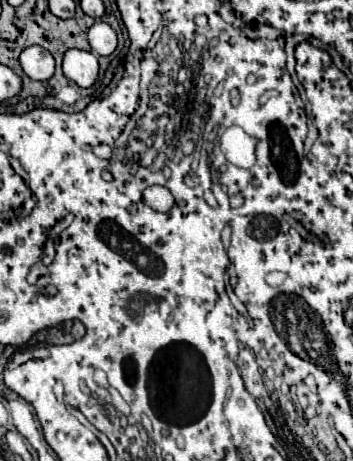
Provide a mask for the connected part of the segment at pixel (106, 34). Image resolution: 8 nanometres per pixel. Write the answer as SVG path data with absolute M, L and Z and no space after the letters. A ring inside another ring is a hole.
M96 22L88 30L88 42L92 46L92 52L100 56L110 56L116 50L116 32L106 22Z

